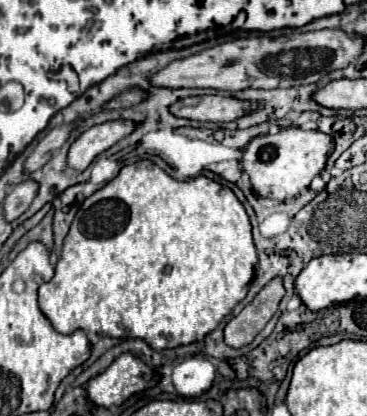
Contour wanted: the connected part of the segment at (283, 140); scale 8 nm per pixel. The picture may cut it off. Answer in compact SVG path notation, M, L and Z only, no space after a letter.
M282 128L278 134L264 134L250 140L244 150L242 168L250 176L250 184L258 196L284 202L310 186L312 178L324 170L332 148L334 144L330 134L320 130Z

